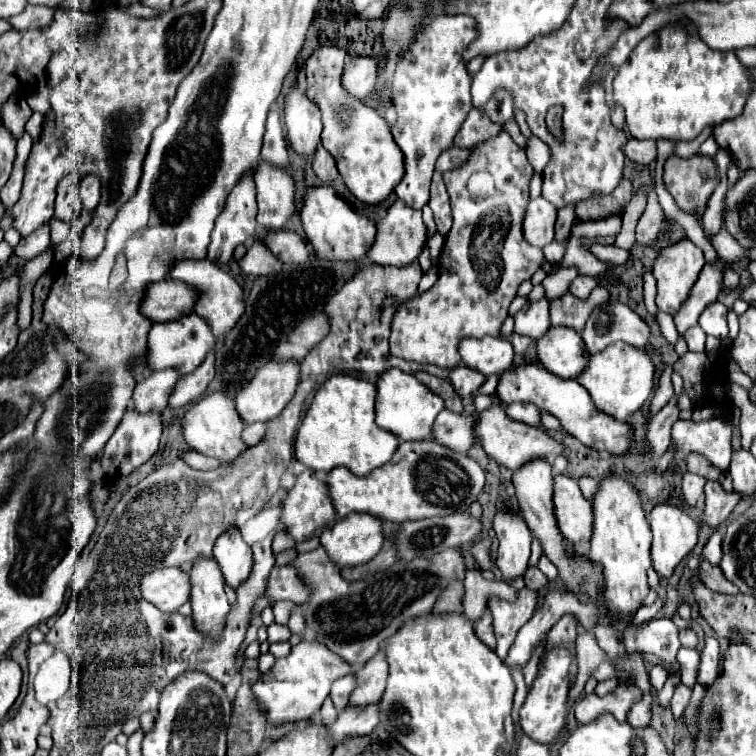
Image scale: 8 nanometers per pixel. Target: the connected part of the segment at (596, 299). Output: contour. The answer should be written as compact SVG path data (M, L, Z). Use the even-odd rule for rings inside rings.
M594 290L586 300L578 300L574 298L570 292L564 292L560 298L550 300L550 318L554 326L566 326L572 328L576 332L582 330L582 326L586 324L590 312L602 304L606 304L610 300L610 292L608 290Z

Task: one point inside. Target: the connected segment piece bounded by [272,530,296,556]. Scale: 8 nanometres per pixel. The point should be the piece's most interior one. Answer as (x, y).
(282, 541)

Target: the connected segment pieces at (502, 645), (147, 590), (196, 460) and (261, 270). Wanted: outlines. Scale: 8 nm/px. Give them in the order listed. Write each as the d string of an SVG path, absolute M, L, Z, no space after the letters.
M522 588L516 602L506 602L500 598L488 598L488 606L494 616L494 634L496 634L496 654L504 660L518 630L532 618L536 610L536 592Z
M160 568L142 580L142 596L154 606L158 606L158 610L162 612L178 612L182 604L190 602L190 592L192 592L190 574L180 568Z
M194 450L184 454L184 462L196 470L216 470L220 466L220 462L216 458L208 458L208 456L194 452Z
M254 240L248 246L248 252L238 262L238 266L242 268L242 272L254 276L270 276L282 270L282 262L268 250L268 246L262 240Z

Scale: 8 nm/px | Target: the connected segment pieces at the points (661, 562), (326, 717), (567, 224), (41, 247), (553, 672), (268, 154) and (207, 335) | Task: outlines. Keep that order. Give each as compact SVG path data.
M658 504L650 514L652 564L660 578L670 580L676 566L694 550L698 524L680 508Z
M330 696L326 698L326 702L322 704L322 708L320 708L320 716L322 716L322 724L326 724L326 726L330 726L332 722L334 722L334 718L336 718L336 708L334 708L334 704L332 704L332 700L330 700Z
M566 206L558 210L558 220L556 220L556 240L564 242L566 236L570 236L570 228L574 224L574 206Z
M42 224L38 230L34 230L30 236L22 238L20 244L14 248L14 254L22 260L32 260L38 254L46 252L50 248L52 240L50 240L50 224Z
M552 646L546 650L546 656L538 664L538 674L532 686L528 688L528 696L520 708L520 726L526 732L526 736L530 736L536 742L552 744L562 732L562 728L566 726L566 706L568 706L568 696L572 688L568 672L570 672L572 660L574 660L574 654L568 648Z
M272 110L270 118L266 122L266 134L264 134L264 146L262 156L264 162L270 162L274 166L286 168L288 166L288 152L286 152L286 140L280 124L280 112Z
M190 312L178 320L172 322L162 322L162 324L152 324L152 330L148 334L148 362L152 370L164 370L170 366L180 366L184 374L196 370L206 354L214 348L216 338L212 334L212 326L206 318Z

